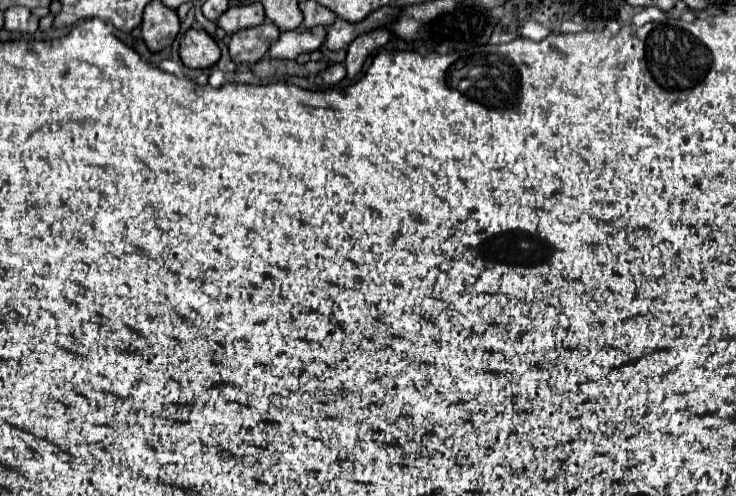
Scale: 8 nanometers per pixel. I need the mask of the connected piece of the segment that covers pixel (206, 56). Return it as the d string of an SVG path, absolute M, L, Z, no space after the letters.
M195 26L183 34L181 46L179 46L179 56L187 68L205 70L205 68L211 68L217 64L221 52L209 34L203 28Z

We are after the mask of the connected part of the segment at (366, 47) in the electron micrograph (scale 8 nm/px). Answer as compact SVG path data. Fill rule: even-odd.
M377 28L369 34L357 36L349 48L347 48L347 58L345 58L345 66L347 66L347 78L355 78L361 70L365 60L375 54L379 48L383 48L389 40L391 32L387 28Z

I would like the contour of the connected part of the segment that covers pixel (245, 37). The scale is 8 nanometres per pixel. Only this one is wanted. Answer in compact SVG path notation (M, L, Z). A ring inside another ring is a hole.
M263 22L261 26L241 30L229 40L229 54L235 64L255 64L267 56L271 42L279 38L279 28L271 22Z

